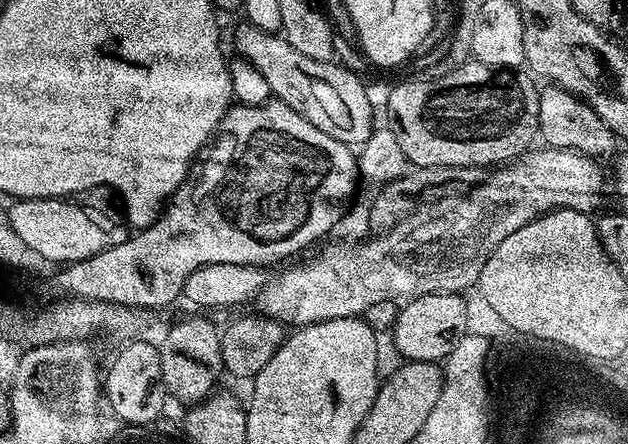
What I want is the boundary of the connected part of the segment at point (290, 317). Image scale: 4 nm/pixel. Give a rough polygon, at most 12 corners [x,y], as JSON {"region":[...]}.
{"region":[[530,149],[354,246],[270,277],[286,327],[476,287],[551,210],[592,215],[598,159]]}

